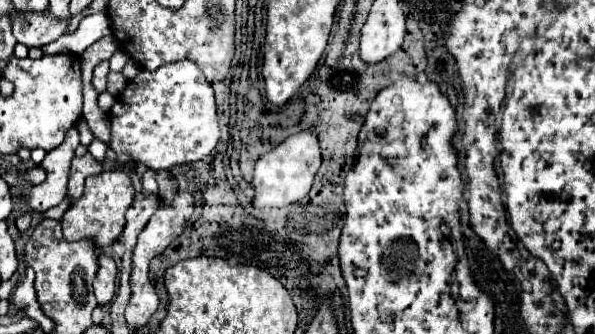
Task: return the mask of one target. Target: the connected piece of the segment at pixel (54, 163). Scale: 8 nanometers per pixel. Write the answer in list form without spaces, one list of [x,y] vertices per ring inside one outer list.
[[[72,127],[66,133],[64,143],[56,147],[54,151],[46,153],[44,161],[40,163],[40,167],[46,173],[46,181],[32,187],[30,197],[28,197],[30,211],[46,211],[62,201],[62,197],[66,195],[66,187],[68,187],[70,159],[74,157],[74,149],[78,147],[78,143],[80,143],[78,129]]]

